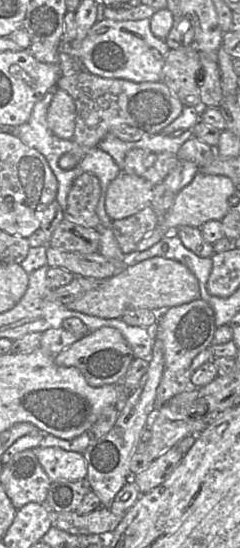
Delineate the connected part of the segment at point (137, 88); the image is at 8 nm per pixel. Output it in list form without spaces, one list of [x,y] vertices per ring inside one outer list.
[[[76,70],[74,74],[61,74],[57,87],[73,98],[76,107],[75,143],[72,150],[59,159],[59,166],[64,170],[74,169],[88,150],[97,147],[107,134],[114,134],[125,142],[137,141],[145,134],[160,133],[184,109],[184,105],[162,81],[137,83]]]

